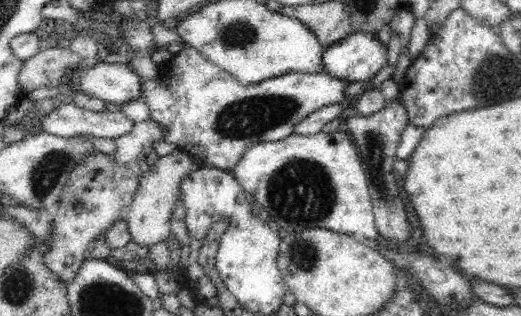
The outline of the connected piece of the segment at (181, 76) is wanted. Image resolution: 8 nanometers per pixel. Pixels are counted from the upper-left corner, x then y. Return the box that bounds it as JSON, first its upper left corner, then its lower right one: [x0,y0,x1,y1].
[140,45,347,171]

